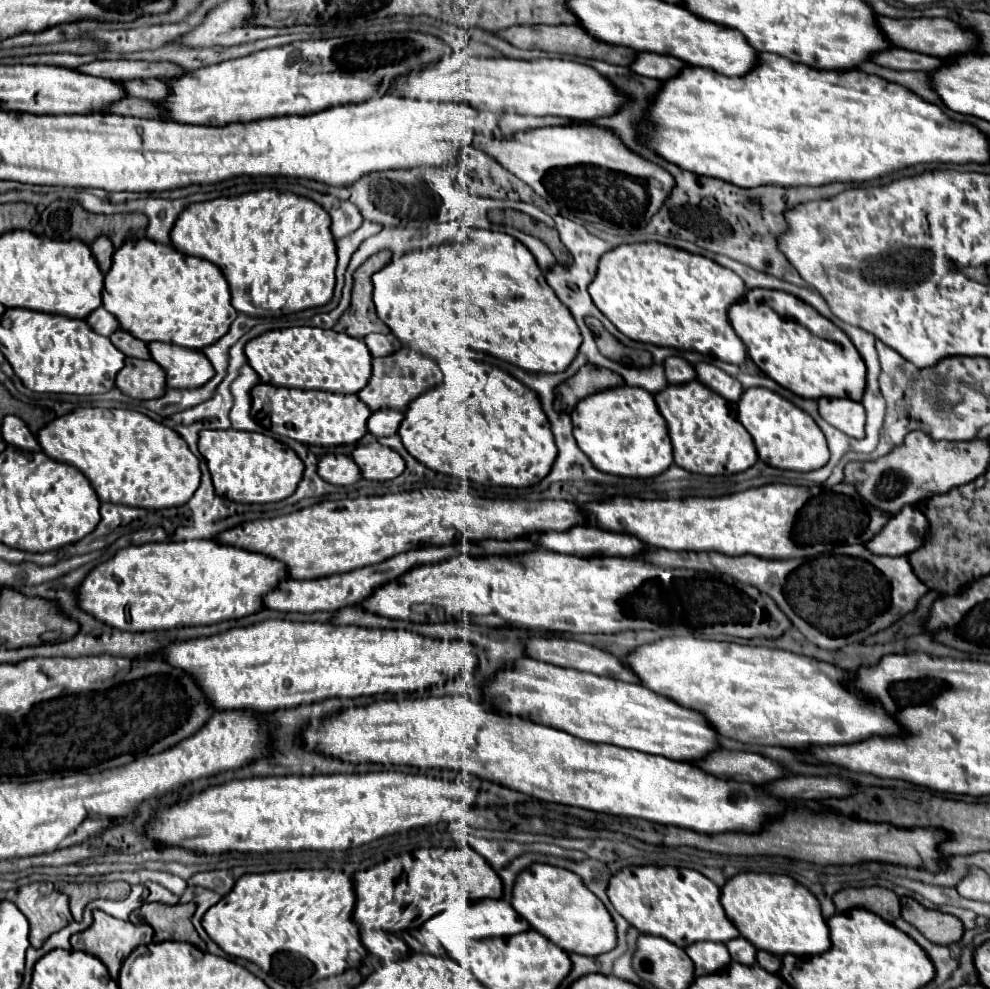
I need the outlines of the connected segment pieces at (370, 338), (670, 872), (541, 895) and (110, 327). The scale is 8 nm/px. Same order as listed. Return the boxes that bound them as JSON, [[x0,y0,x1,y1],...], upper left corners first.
[[364,333,400,357],[608,865,740,947],[512,863,616,955],[86,307,120,335]]

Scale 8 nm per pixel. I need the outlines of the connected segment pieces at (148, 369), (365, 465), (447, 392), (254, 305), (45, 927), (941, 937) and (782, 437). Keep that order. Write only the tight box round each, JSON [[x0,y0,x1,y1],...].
[[116,359,166,399],[352,443,404,481],[400,357,558,487],[170,189,336,315],[14,883,72,947],[902,897,964,945],[738,389,830,471]]

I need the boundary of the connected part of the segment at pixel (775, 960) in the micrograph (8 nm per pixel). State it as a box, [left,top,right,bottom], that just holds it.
[756,951,782,973]

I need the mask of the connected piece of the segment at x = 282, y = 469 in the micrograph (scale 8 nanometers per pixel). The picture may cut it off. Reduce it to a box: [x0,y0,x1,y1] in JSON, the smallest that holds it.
[198,431,304,503]

